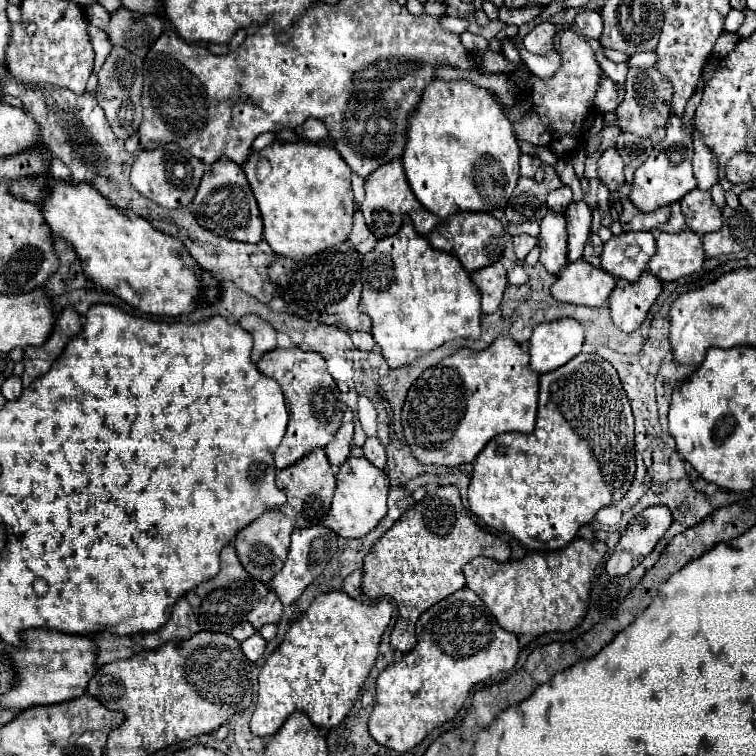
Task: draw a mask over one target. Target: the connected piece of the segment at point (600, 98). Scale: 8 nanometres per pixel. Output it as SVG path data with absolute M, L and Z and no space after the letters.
M602 77L602 87L598 89L598 95L596 95L596 109L600 113L608 113L608 111L616 111L618 105L620 105L620 95L618 95L618 87L608 79L608 77Z

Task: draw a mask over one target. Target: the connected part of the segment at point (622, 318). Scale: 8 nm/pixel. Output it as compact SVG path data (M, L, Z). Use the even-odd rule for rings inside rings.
M644 271L636 283L618 279L610 295L612 319L618 329L638 329L656 297L662 291L662 281L656 279L650 271Z

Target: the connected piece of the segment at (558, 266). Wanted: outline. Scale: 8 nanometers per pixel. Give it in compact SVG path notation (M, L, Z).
M552 211L544 217L544 221L540 223L540 263L546 267L548 273L558 275L568 259L568 241L566 241L566 221L564 215L554 215Z

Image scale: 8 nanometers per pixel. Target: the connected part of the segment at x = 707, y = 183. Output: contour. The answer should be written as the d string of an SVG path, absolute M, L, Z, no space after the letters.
M692 121L692 139L694 139L694 175L698 181L698 189L708 191L714 183L718 183L718 161L706 147L702 133L694 127L694 121Z

